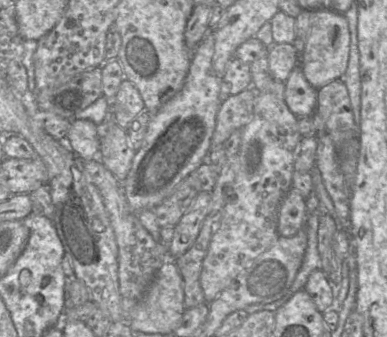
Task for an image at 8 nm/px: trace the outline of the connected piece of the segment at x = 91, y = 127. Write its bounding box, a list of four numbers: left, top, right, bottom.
[66,119,101,162]

